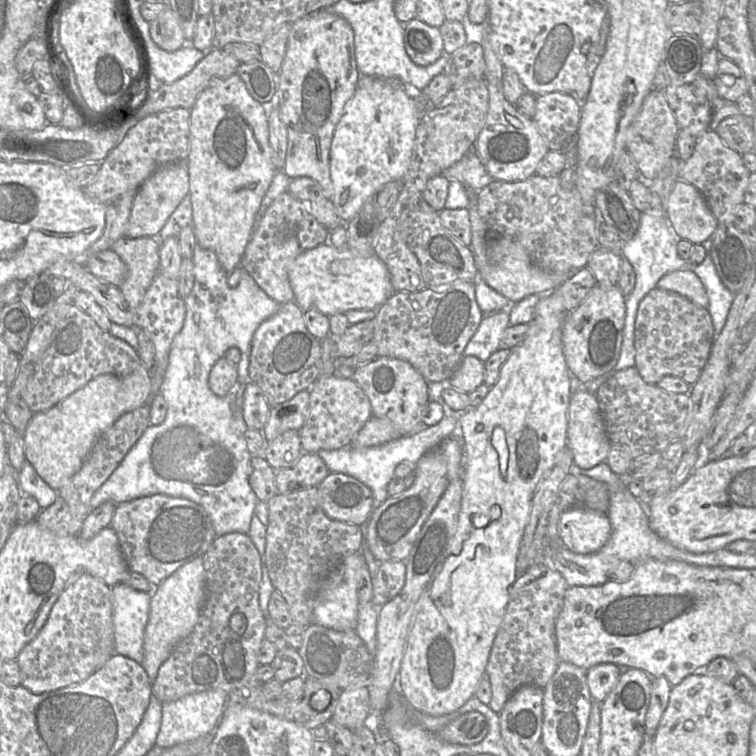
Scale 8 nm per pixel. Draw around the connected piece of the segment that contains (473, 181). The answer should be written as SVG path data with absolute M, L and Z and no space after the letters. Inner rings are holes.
M471 150L459 162L443 172L448 180L458 180L472 191L480 191L495 180L481 162L477 152Z

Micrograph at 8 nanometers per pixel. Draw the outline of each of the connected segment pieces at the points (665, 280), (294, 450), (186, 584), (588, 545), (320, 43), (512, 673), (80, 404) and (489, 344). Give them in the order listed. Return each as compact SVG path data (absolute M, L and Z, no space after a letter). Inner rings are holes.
M673 271L664 275L656 288L672 291L688 298L694 304L708 308L709 299L699 277L691 271Z
M288 430L267 443L264 459L279 470L292 466L303 453L299 431Z
M198 557L181 566L151 593L149 620L144 634L144 667L154 681L160 666L176 644L193 630L205 601L205 571L203 558Z
M572 507L561 514L558 530L564 547L574 553L591 554L609 541L612 526L607 513Z
M322 9L292 23L278 73L275 99L275 106L279 108L287 128L288 145L283 171L290 179L312 178L331 201L334 194L330 174L333 134L361 76L355 56L354 31L347 20Z
M532 565L521 572L510 588L510 599L501 626L494 639L486 675L491 685L490 708L499 714L509 697L520 687L534 685L544 688L554 675L560 662L555 638L555 623L562 609L563 599L569 585L564 577L545 565Z
M145 364L126 377L101 374L52 408L33 413L24 433L25 457L38 475L58 490L82 466L98 437L121 415L150 403L152 378Z
M513 302L495 313L485 314L476 332L467 343L463 356L475 356L483 363L501 348L504 331L509 324Z

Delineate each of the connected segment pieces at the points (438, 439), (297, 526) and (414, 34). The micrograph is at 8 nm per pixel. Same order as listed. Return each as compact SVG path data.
M446 409L445 416L436 425L429 427L421 426L419 430L414 434L401 436L398 439L389 441L380 446L358 448L352 445L348 445L346 447L342 447L336 450L321 450L318 452L318 454L324 460L330 472L343 473L352 476L361 481L362 483L364 483L365 485L367 485L372 491L373 509L375 509L379 507L389 497L388 485L390 481L394 477L396 477L395 476L396 466L401 462L409 462L412 464L416 464L425 453L437 447L443 440L455 435L458 432L459 427L458 423L459 414L461 413L455 413L453 411L448 411Z
M319 486L277 494L268 502L266 560L272 585L287 602L293 623L308 627L314 623L313 610L319 594L325 589L328 578L344 559L360 552L364 543L364 528L329 518L321 505Z
M417 17L404 25L404 46L408 56L418 66L433 64L444 53L440 29Z

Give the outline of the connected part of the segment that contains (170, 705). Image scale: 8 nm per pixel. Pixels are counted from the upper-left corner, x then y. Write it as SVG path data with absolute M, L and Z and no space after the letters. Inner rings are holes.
M222 689L193 693L175 701L162 703L162 723L155 746L171 747L213 733L227 704L228 694Z

